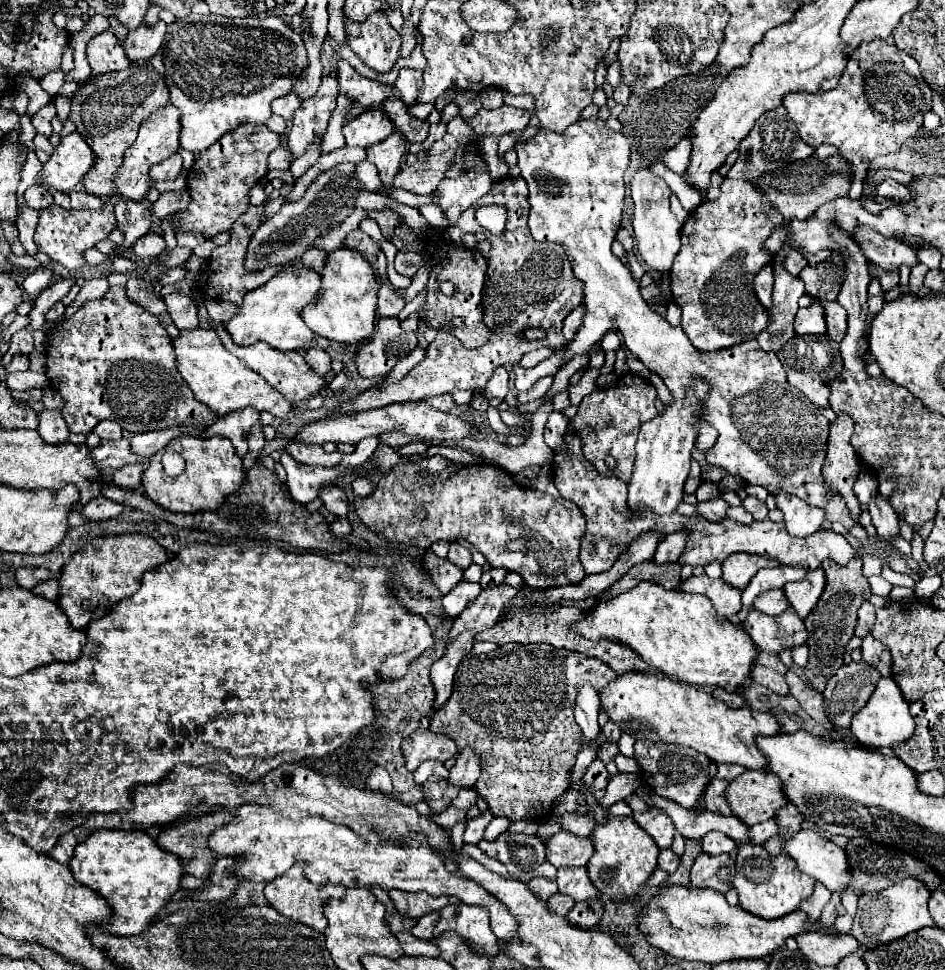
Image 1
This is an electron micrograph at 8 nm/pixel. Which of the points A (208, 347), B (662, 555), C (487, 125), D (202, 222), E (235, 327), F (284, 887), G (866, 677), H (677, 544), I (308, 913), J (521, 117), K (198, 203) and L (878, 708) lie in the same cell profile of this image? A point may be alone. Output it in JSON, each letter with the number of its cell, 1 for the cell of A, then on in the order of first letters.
{"A":1,"B":2,"C":3,"D":4,"E":5,"F":6,"G":7,"H":2,"I":6,"J":3,"K":4,"L":8}

